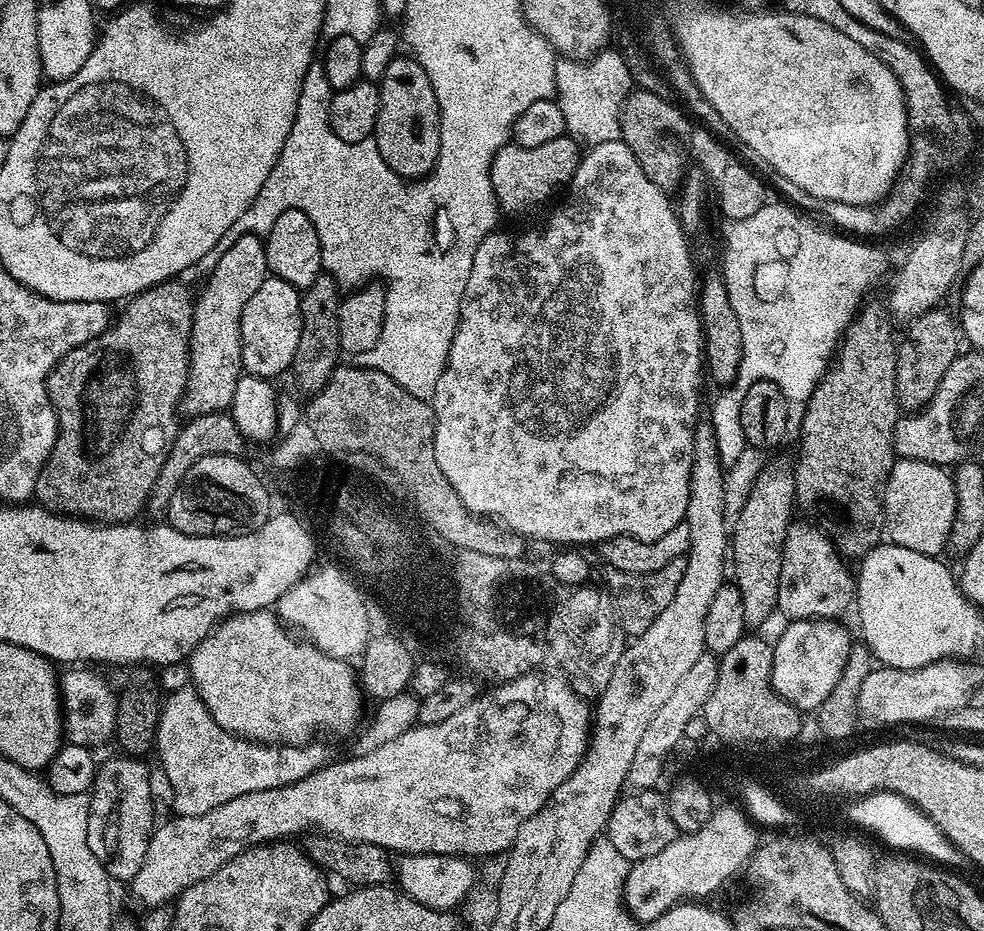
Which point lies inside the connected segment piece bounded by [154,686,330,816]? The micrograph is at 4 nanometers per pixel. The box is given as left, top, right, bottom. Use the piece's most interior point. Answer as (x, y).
(205, 765)

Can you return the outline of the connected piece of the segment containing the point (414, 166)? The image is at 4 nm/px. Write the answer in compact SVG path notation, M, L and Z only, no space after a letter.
M395 58L378 81L380 105L374 139L386 166L411 181L432 171L440 157L440 103L426 70L414 58Z

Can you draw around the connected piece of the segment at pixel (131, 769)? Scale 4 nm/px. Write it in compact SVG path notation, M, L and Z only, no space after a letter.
M127 754L117 755L99 765L90 789L86 842L90 842L94 858L104 864L113 881L131 882L134 874L142 870L142 858L146 858L148 843L157 823L156 804L152 801L152 780L148 777L147 766L143 764L145 761Z

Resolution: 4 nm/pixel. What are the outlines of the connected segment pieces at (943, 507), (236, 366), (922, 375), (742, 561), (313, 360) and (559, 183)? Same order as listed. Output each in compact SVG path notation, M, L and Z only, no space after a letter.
M908 457L895 459L882 495L885 531L891 543L927 556L941 555L949 543L956 507L956 487L945 467Z
M259 236L238 238L238 242L230 246L230 250L219 253L215 260L216 265L213 266L212 273L209 274L208 281L204 284L204 289L198 292L194 300L196 310L192 319L192 341L188 343L188 385L182 401L183 415L188 418L220 412L231 405L234 398L234 386L238 386L244 372L242 330L240 329L242 310L246 310L246 302L250 302L250 294L256 293L258 286L262 286L264 279L270 275L264 240Z
M937 306L907 325L908 333L898 344L896 355L896 393L904 410L919 410L927 406L938 390L946 370L961 351L962 332L953 313Z
M768 464L756 476L744 509L736 516L730 528L730 564L736 567L734 583L742 594L744 622L749 629L756 630L777 611L778 582L784 561L784 543L788 527L794 523L792 508L797 503L793 469L784 464Z
M322 274L310 282L308 288L300 293L300 313L302 314L302 334L298 338L298 350L292 359L291 375L296 375L296 384L307 394L321 392L326 382L331 378L332 371L338 367L339 356L342 356L340 347L340 327L338 314L342 289L336 279Z
M567 134L542 146L522 146L515 142L505 144L494 161L494 183L499 207L508 212L528 212L546 203L556 191L559 193L570 183L580 165L581 155L581 145Z

